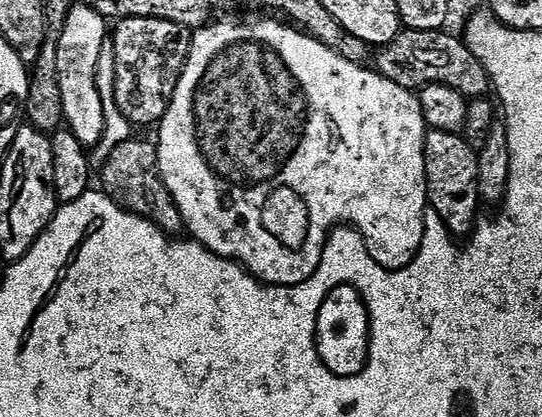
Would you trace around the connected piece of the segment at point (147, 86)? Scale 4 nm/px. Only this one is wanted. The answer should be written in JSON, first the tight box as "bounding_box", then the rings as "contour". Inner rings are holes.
{"bounding_box":[113,18,192,127],"contour":[[[125,18],[114,27],[113,41],[116,46],[116,104],[132,127],[151,126],[163,121],[165,112],[173,100],[173,92],[181,80],[181,72],[191,51],[192,31],[169,20],[156,18]]]}

